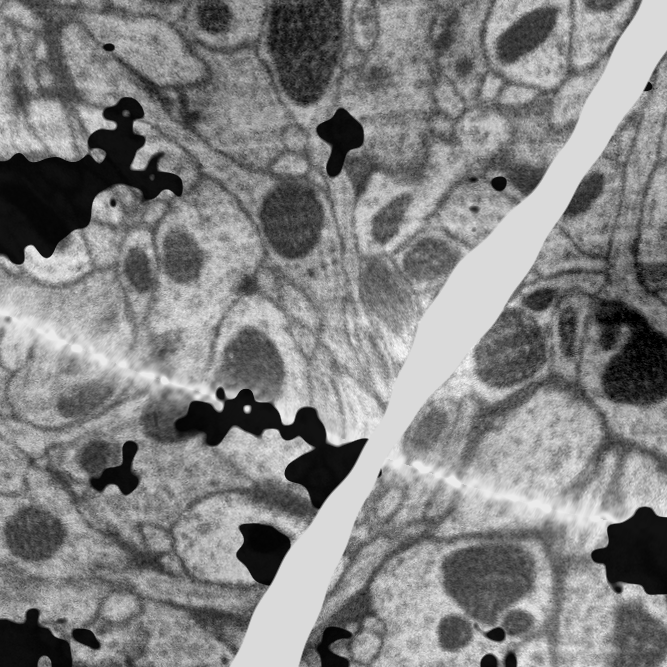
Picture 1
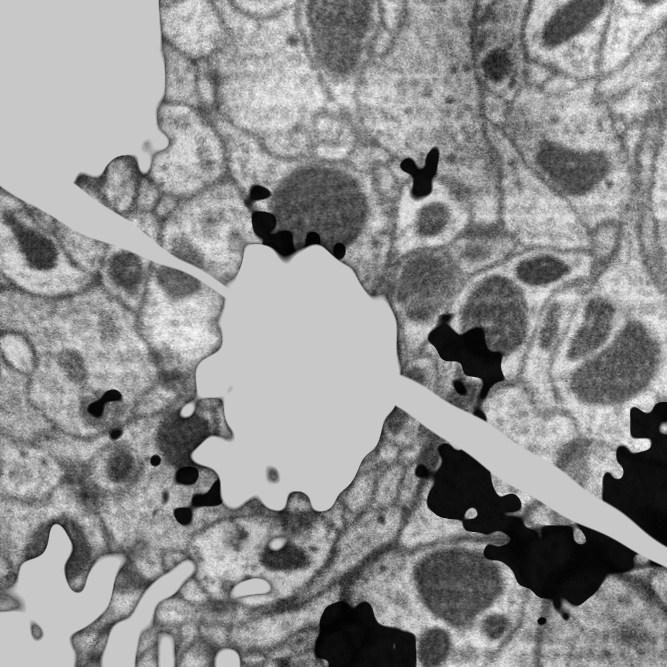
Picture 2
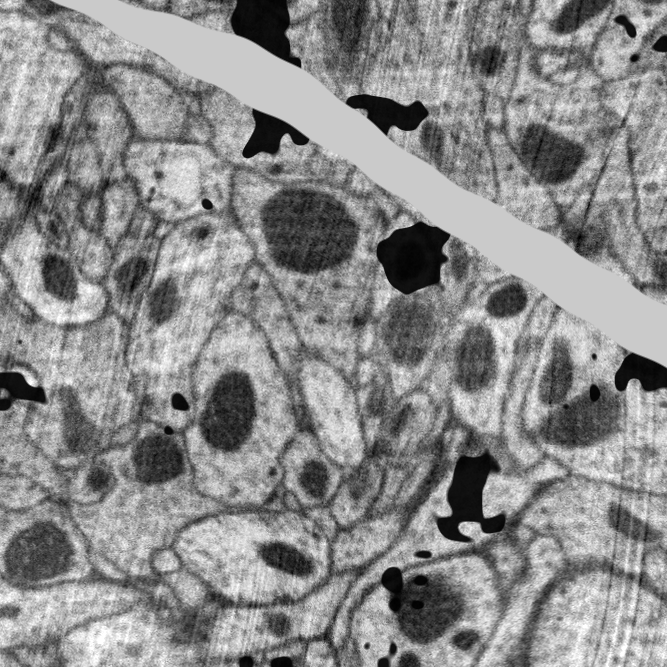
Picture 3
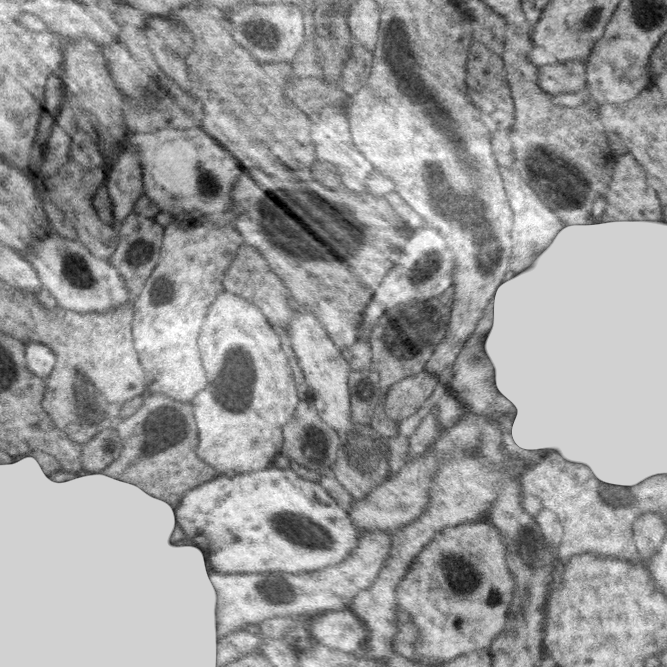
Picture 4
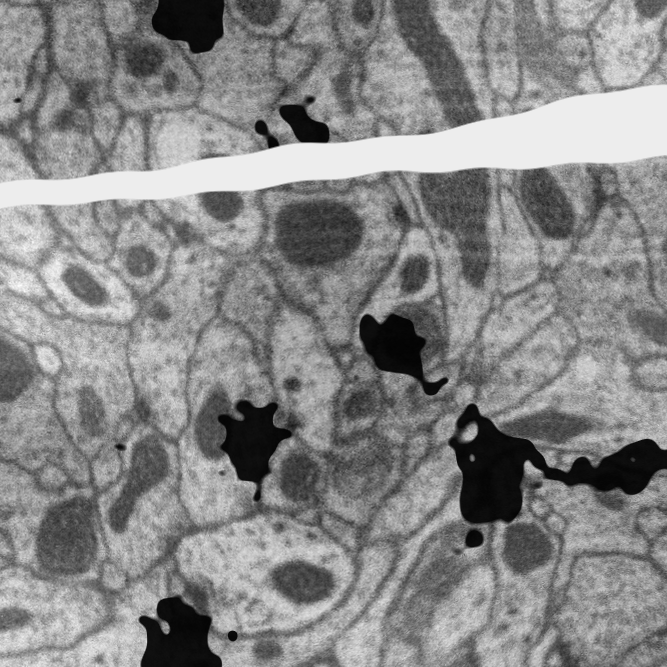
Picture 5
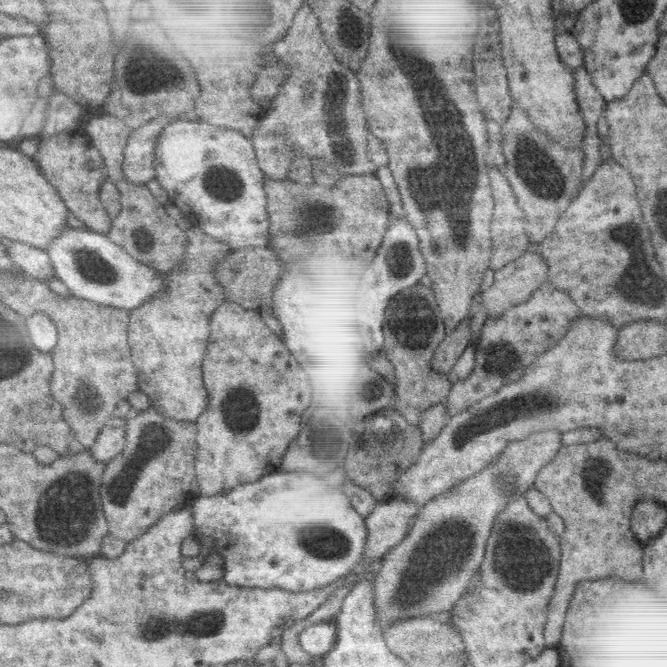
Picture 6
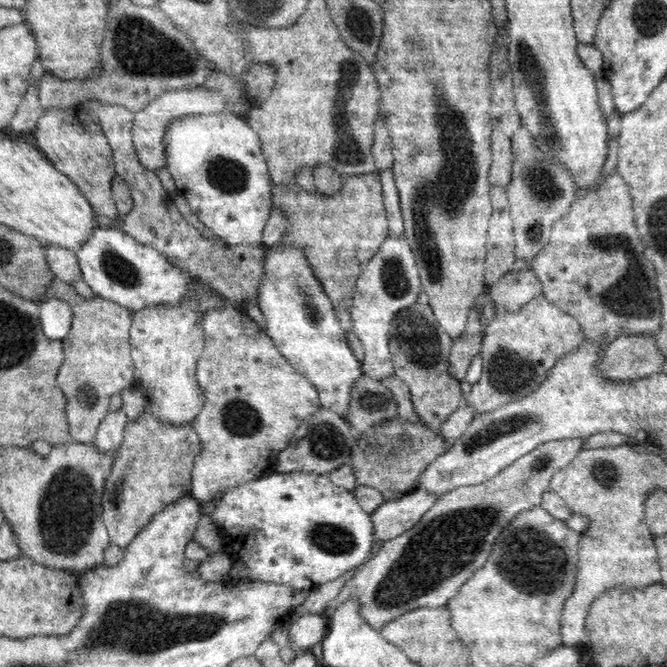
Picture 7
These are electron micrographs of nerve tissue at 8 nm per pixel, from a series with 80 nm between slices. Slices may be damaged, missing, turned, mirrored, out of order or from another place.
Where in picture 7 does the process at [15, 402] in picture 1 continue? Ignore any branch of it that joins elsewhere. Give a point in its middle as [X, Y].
[96, 365]

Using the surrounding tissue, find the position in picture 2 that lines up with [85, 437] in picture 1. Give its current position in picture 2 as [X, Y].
[116, 451]

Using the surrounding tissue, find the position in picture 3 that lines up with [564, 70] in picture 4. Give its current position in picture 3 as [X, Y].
[569, 45]

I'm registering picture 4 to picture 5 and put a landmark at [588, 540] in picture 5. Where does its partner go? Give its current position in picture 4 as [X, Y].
[583, 545]

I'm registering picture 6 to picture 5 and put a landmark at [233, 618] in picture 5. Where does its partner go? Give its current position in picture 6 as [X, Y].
[248, 572]

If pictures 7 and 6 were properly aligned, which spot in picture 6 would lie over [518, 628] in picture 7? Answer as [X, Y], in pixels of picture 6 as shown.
[509, 635]

